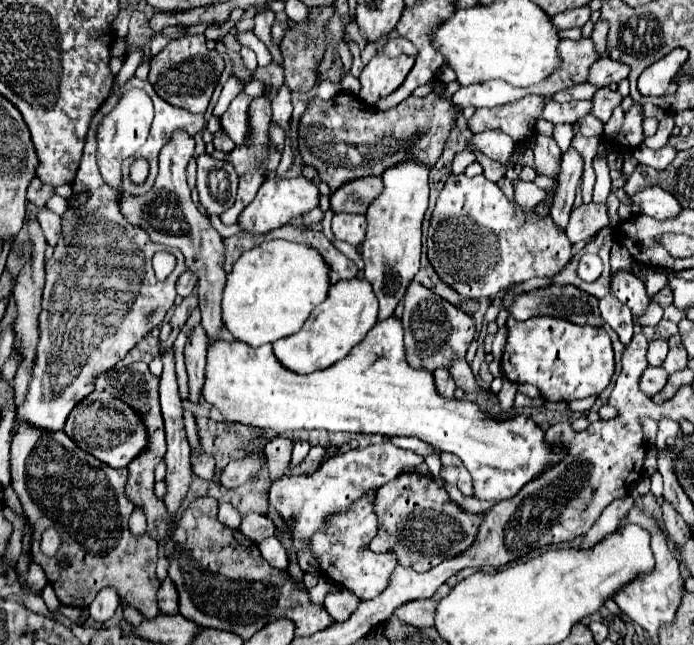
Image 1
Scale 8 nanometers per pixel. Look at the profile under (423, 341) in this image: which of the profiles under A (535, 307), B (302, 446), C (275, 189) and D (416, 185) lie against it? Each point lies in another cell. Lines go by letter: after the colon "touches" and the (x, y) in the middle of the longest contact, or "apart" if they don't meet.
A: apart
B: apart
C: apart
D: touches (406, 288)

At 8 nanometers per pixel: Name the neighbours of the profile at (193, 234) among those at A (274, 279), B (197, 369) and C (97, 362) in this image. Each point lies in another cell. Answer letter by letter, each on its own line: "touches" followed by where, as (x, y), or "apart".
A: touches (220, 301)
B: touches (206, 332)
C: touches (146, 194)

